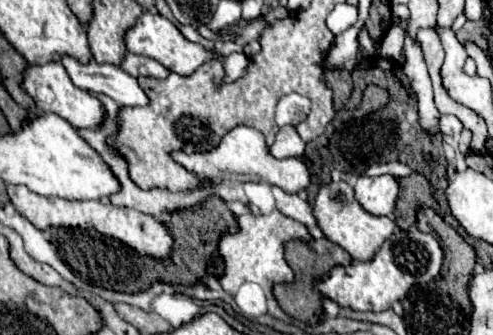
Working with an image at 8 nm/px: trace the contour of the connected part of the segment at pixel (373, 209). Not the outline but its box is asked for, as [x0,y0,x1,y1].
[355,175,399,217]

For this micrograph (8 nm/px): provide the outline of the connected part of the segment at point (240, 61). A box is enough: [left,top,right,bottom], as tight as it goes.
[223,53,249,81]

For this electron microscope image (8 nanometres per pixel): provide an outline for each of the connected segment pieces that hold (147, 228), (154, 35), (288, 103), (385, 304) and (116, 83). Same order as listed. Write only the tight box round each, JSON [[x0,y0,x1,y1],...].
[[7,185,173,261],[125,11,221,75],[275,93,311,127],[317,227,443,313],[61,57,149,107]]

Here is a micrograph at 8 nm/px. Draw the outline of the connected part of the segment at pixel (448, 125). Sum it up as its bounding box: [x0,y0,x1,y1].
[441,115,463,135]

